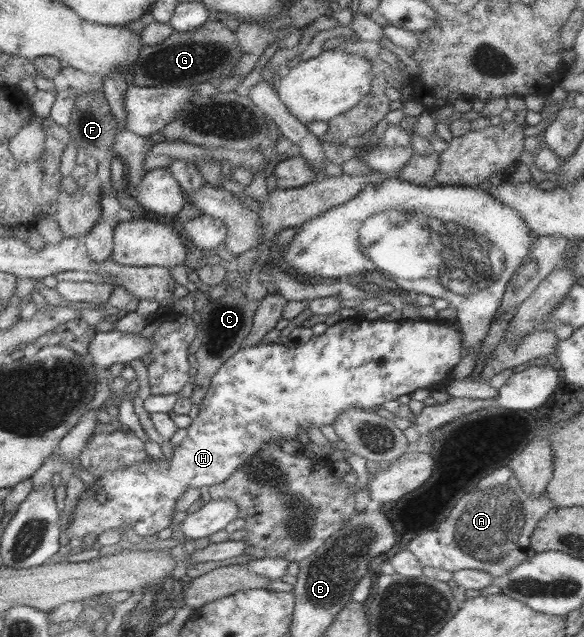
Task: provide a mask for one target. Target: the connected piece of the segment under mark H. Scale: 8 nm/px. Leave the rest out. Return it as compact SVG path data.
M398 316L390 318L379 318L376 320L368 321L366 317L348 317L337 322L332 326L328 326L325 333L321 335L313 335L308 342L298 347L287 347L286 345L278 344L276 342L271 344L260 343L258 345L252 345L250 347L241 347L234 355L231 355L221 366L220 369L214 374L210 387L199 405L199 414L194 418L191 424L187 427L185 432L187 437L184 438L180 445L174 448L174 454L172 455L172 461L154 460L150 457L147 461L132 466L126 466L125 469L118 471L106 471L97 480L98 489L104 491L108 496L105 503L99 503L96 499L95 491L87 489L81 494L80 500L71 513L69 523L67 523L67 530L62 530L68 534L68 537L77 538L83 540L88 535L100 536L100 534L115 530L127 530L131 528L136 536L151 539L159 532L163 532L165 528L168 528L172 524L173 515L177 501L181 498L188 488L206 488L214 486L226 481L230 478L230 475L237 471L249 458L261 451L266 444L270 442L278 442L282 445L287 440L298 439L298 432L304 428L308 431L311 427L322 427L322 425L334 425L334 420L338 418L340 412L346 410L346 408L360 408L370 409L374 411L381 407L382 404L397 400L400 395L409 395L414 393L416 389L434 389L437 387L444 388L450 383L450 375L454 371L454 367L460 363L462 355L462 337L460 337L460 330L452 324L450 321L442 322L438 320L431 321L430 319L422 320L403 320Z

